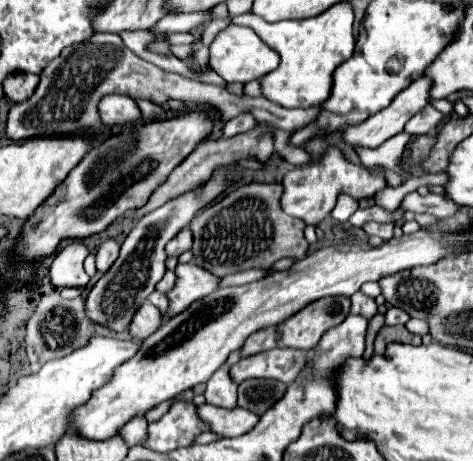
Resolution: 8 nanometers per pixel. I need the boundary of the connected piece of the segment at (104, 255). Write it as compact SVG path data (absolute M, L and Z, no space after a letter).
M115 240L103 242L97 250L97 270L107 272L111 264L117 260L117 256L119 256L119 244Z

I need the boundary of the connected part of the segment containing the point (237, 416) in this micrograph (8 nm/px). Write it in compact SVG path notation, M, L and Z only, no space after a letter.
M201 404L197 406L197 416L201 416L201 420L209 426L209 432L223 436L223 438L233 438L233 436L241 436L245 432L249 432L259 416L245 410L245 408L219 408L213 404Z

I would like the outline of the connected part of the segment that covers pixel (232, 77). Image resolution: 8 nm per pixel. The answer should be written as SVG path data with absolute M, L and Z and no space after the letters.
M227 26L225 30L221 30L215 36L215 40L211 42L209 50L211 50L209 68L213 68L225 82L241 82L241 84L245 84L245 82L251 82L255 78L261 78L261 76L269 74L279 64L277 52L273 52L273 48L269 48L247 26Z

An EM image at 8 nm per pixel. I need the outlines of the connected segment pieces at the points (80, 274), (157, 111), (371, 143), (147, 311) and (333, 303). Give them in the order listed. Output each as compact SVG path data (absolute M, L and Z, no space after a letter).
M67 242L61 252L53 258L49 266L49 276L55 288L85 288L89 284L89 276L83 270L83 260L89 254L83 242Z
M135 100L135 102L142 113L140 124L146 124L146 119L152 120L164 114L164 110L161 107L151 104L151 102L147 102L146 100Z
M421 76L405 88L405 92L399 92L399 96L393 98L393 104L385 108L385 112L377 112L377 116L371 116L369 120L361 122L355 128L347 128L343 132L343 142L349 148L377 148L387 138L399 134L407 120L417 114L421 108L427 106L427 92L431 88L431 82L427 76Z
M145 302L145 304L137 310L137 314L133 316L131 326L129 326L129 332L131 332L131 336L133 336L135 340L145 340L145 338L151 336L161 324L163 324L161 312L159 312L153 304Z
M329 296L315 300L313 304L305 306L289 320L279 324L281 344L287 348L301 348L311 350L319 344L321 336L341 324L349 314L349 298L347 296Z

